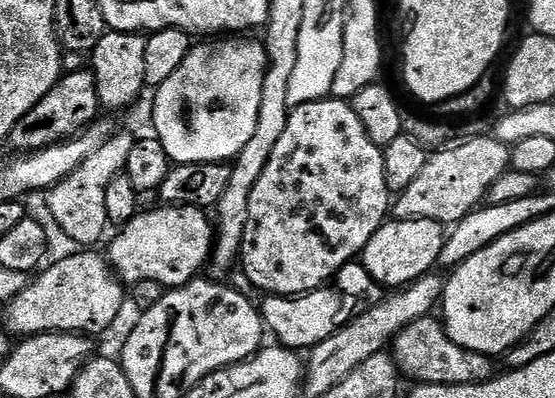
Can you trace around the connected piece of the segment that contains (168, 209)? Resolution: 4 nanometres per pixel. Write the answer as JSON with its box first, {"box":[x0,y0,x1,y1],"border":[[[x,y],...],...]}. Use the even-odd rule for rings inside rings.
{"box":[108,205,215,289],"border":[[[157,205],[151,211],[139,210],[127,223],[121,224],[118,236],[110,243],[108,262],[123,284],[160,281],[167,289],[182,287],[203,274],[210,262],[215,228],[201,207]]]}

